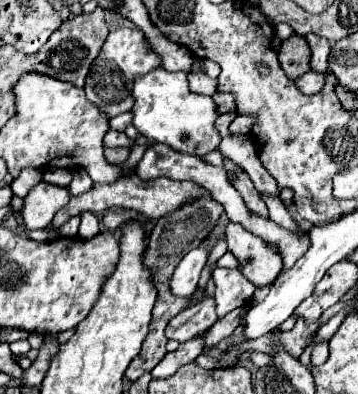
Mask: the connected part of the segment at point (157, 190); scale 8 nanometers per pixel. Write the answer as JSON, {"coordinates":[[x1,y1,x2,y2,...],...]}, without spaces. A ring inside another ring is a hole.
{"coordinates":[[132,173,130,177,118,177,118,181,114,181,114,185,92,185,90,191,82,193,82,195,76,195,76,197,70,197,68,205,64,205,52,219,54,227,58,229,60,225,64,225,70,217,74,215,80,215,84,211,90,211,90,213,100,213,104,209,110,209,110,207,124,207,124,209,134,209,138,213,142,213,144,217,148,219,160,219,164,215,168,215,170,211,178,209,180,205,196,199,196,197,202,197,202,195,210,195,206,189,198,187,196,183,192,181,172,181,168,177,158,177,158,179,150,179,150,181,142,181,136,173]]}

